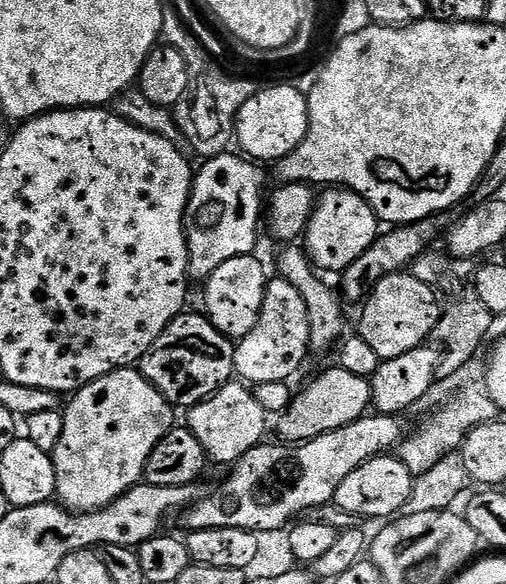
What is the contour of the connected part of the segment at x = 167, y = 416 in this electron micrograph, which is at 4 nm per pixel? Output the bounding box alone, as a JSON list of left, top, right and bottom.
[50,367,174,513]

